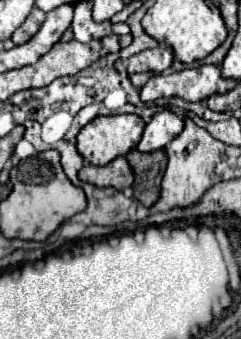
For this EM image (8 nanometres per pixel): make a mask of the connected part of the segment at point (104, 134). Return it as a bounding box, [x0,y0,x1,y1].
[78,113,144,165]

